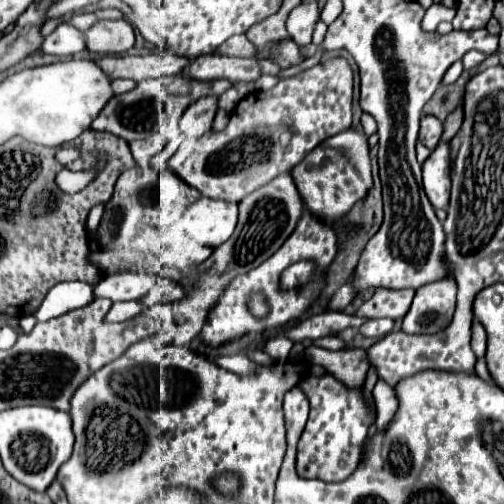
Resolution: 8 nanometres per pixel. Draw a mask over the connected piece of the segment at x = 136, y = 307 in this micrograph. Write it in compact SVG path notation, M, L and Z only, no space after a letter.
M116 302L116 304L112 304L104 322L122 322L122 320L134 318L140 312L142 312L142 304L138 304L138 302Z

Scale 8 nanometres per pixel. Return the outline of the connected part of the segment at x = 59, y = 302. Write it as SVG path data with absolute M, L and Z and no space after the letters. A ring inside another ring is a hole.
M78 280L62 282L62 284L54 286L46 294L40 308L34 312L36 322L46 322L64 312L70 312L74 308L82 308L82 306L90 304L94 300L94 288L96 286L92 286L88 282L78 282Z

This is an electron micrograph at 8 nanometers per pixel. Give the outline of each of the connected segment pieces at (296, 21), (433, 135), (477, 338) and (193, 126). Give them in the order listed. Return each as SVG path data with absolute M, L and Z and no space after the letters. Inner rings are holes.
M296 6L296 10L290 12L288 16L288 34L290 38L302 48L312 42L312 32L316 22L320 20L318 8L312 6Z
M424 114L422 120L420 120L420 134L418 134L418 140L428 146L430 150L436 148L436 142L440 138L440 132L442 132L442 122L430 114Z
M478 320L472 324L472 350L478 358L484 358L486 354L486 330Z
M202 96L192 102L180 118L180 130L184 136L202 136L210 130L214 114L218 110L218 98Z

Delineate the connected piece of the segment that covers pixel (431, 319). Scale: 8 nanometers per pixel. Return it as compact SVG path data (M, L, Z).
M452 274L424 284L404 316L402 330L410 334L434 334L450 324L456 306L456 280Z

